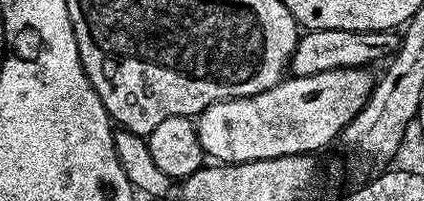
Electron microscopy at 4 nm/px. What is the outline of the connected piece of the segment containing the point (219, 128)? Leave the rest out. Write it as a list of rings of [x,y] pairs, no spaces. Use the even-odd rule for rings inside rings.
[[[387,58],[362,64],[335,67],[321,70],[309,76],[287,77],[269,84],[254,94],[232,95],[207,102],[190,116],[189,134],[197,154],[205,155],[205,160],[222,163],[243,163],[245,159],[279,159],[282,155],[307,152],[312,147],[327,143],[335,144],[347,131],[348,126],[373,102],[373,95],[385,80],[390,66]]]

